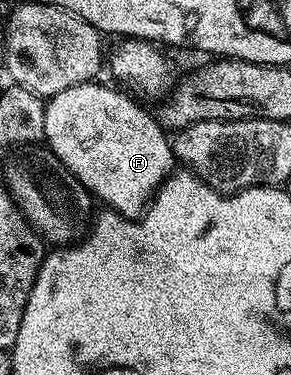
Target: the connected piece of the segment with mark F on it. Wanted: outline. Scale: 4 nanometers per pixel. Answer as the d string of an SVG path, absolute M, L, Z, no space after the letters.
M93 80L76 84L49 98L44 112L44 142L54 157L68 172L72 172L72 176L76 176L76 180L80 180L80 184L84 184L97 201L99 198L106 202L102 204L126 218L137 219L150 205L162 181L175 169L174 147L161 121L155 115L153 118L141 106L141 101L135 100L125 89L113 90L110 86L101 86L99 82Z

